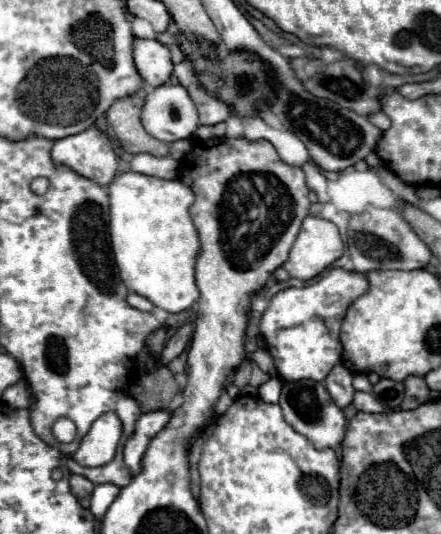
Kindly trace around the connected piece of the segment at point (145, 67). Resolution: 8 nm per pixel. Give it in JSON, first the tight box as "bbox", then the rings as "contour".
{"bbox":[134,38,174,88],"contour":[[[136,38],[134,40],[134,62],[144,82],[152,88],[158,88],[158,84],[170,82],[170,76],[174,72],[170,50],[158,40]]]}

